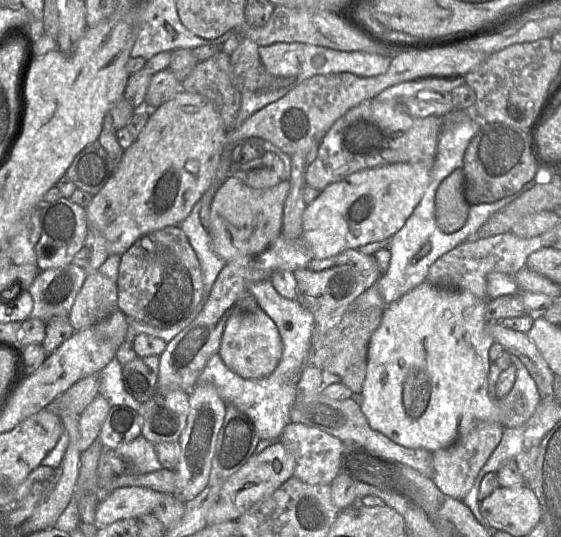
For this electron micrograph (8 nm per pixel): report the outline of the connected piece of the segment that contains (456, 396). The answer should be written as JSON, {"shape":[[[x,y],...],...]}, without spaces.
{"shape":[[[424,281],[398,300],[385,305],[381,323],[373,333],[369,343],[366,377],[360,392],[362,395],[361,409],[374,430],[381,432],[404,447],[424,448],[434,452],[437,449],[454,444],[480,422],[493,421],[504,424],[503,410],[498,405],[497,400],[493,400],[488,394],[489,350],[494,343],[494,339],[488,332],[489,322],[485,317],[487,302],[487,299],[477,297],[469,291],[439,288]]]}

